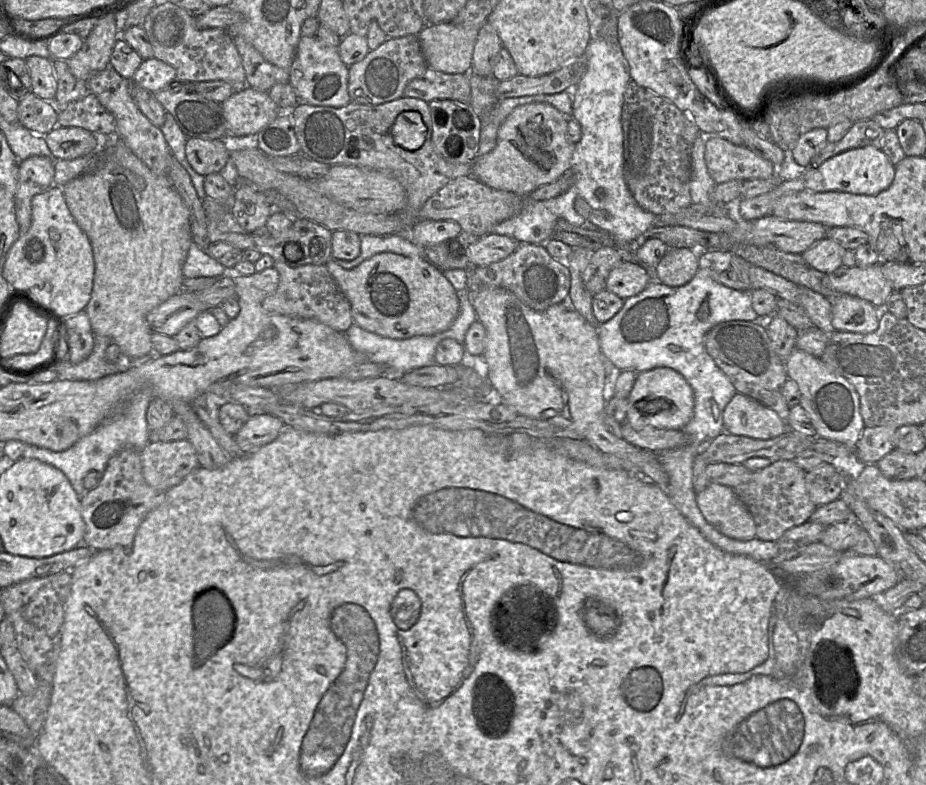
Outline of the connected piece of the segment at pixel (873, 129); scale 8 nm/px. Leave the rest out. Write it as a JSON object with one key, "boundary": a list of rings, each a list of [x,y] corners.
{"boundary":[[[873,119],[855,122],[853,126],[838,142],[826,142],[814,155],[810,167],[816,168],[829,158],[849,149],[865,146],[882,148],[885,129],[880,127]]]}

